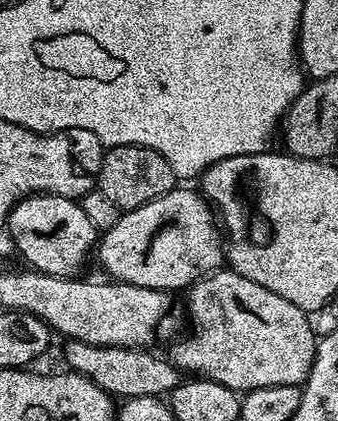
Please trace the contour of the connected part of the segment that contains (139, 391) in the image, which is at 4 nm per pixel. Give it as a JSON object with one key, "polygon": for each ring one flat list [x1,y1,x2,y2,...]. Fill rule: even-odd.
{"polygon":[[67,341,66,345,66,362,71,371,76,374,82,374,86,378,92,379,100,389,108,394,115,396,117,399,125,400,127,398,162,398,168,396,179,382,183,381,183,371,179,370,169,357,162,356,157,358,156,355,150,354,146,348,124,348,123,346,93,346,84,342]]}

